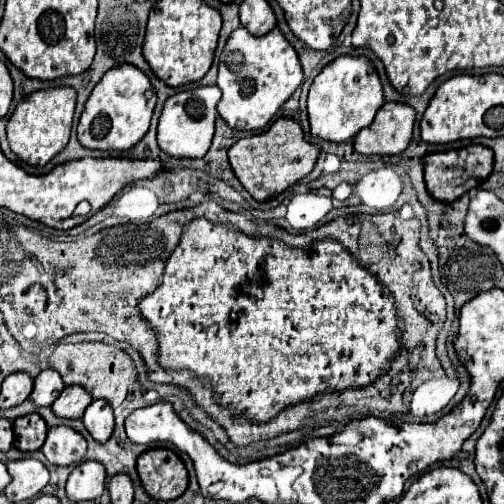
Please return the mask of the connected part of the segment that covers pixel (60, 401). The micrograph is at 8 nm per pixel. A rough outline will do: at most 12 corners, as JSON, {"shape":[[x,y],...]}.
{"shape":[[65,386],[51,406],[55,416],[77,420],[93,402],[81,386]]}

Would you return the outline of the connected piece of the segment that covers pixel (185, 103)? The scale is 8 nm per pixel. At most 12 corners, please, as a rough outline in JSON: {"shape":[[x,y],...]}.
{"shape":[[217,86],[171,96],[157,126],[173,158],[203,158],[211,146]]}

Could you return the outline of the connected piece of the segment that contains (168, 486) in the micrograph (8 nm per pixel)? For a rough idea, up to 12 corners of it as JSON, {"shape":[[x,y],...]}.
{"shape":[[175,452],[139,456],[137,474],[155,500],[179,498],[187,470]]}

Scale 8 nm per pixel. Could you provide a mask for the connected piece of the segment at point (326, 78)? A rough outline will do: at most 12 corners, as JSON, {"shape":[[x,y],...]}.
{"shape":[[339,56],[313,80],[311,136],[347,142],[385,104],[365,56]]}

